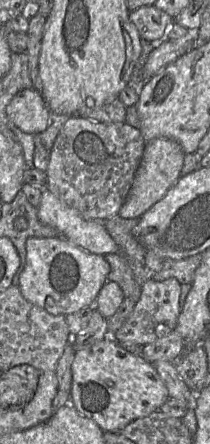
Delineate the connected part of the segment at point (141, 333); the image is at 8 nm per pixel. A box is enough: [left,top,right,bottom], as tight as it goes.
[111,278,181,346]

